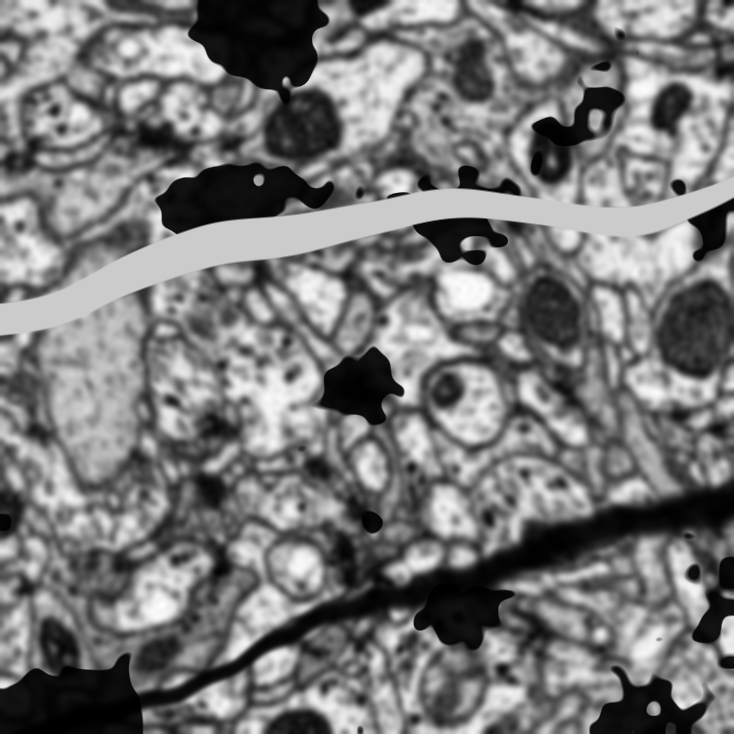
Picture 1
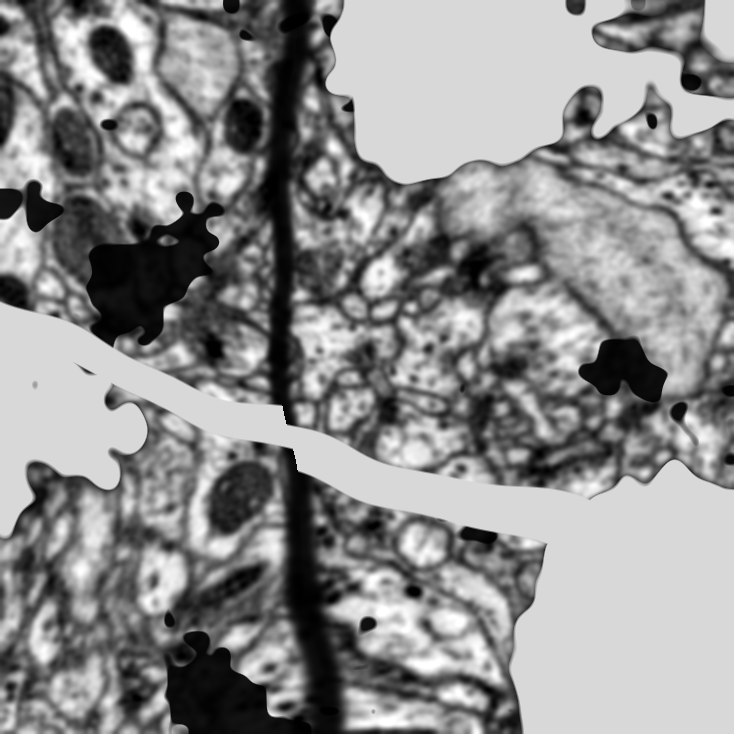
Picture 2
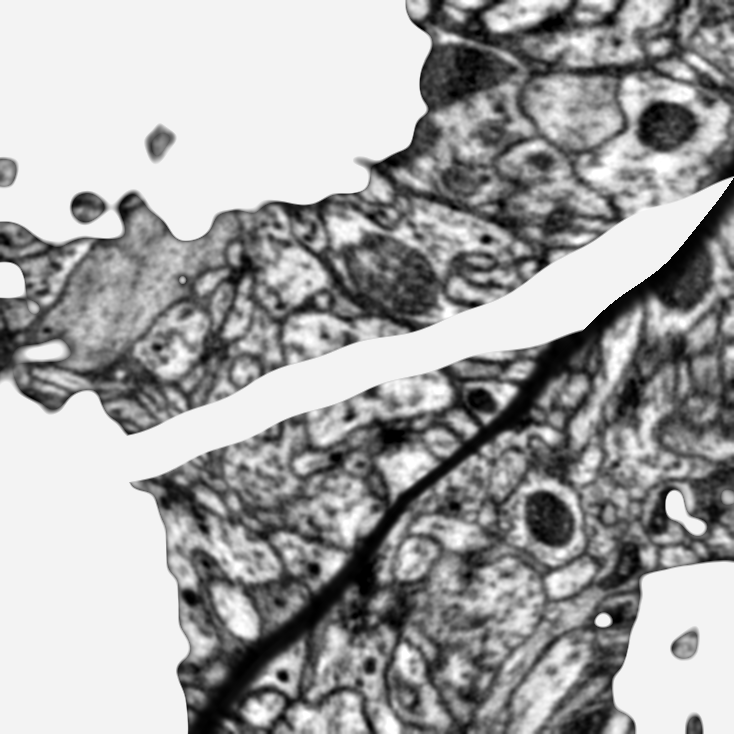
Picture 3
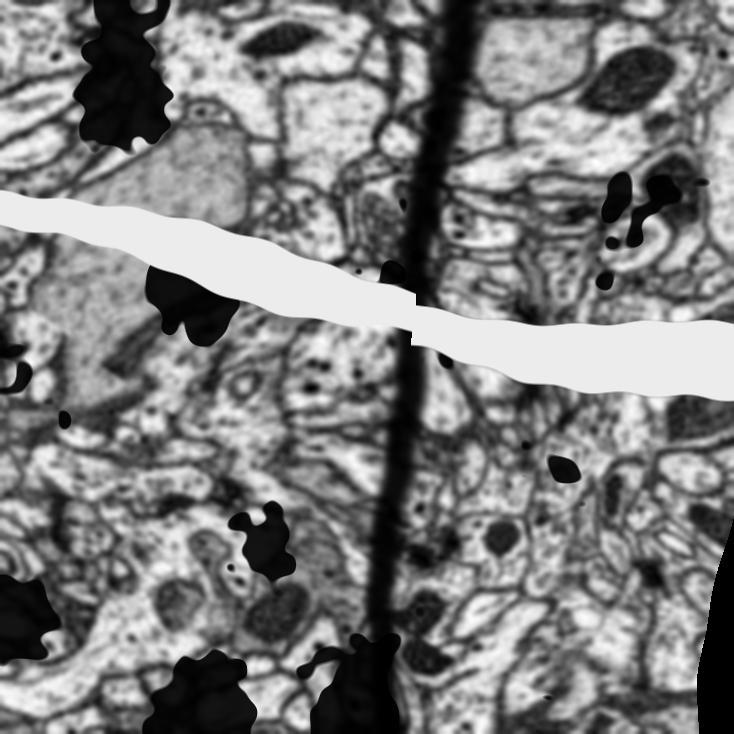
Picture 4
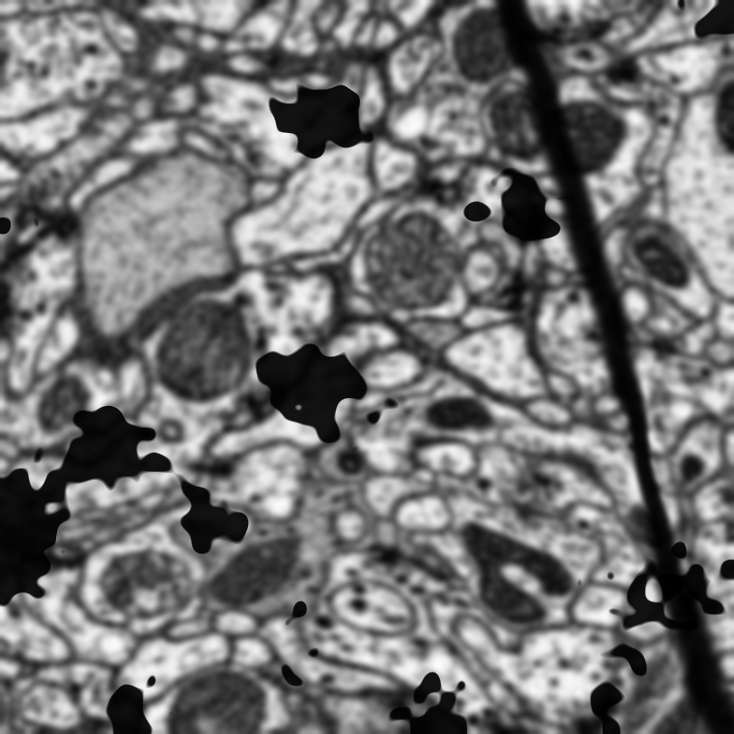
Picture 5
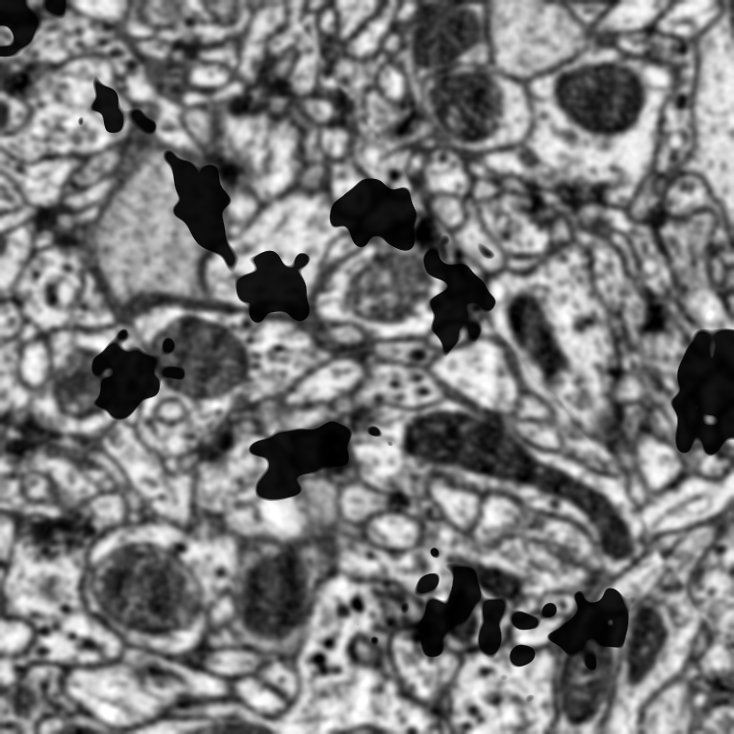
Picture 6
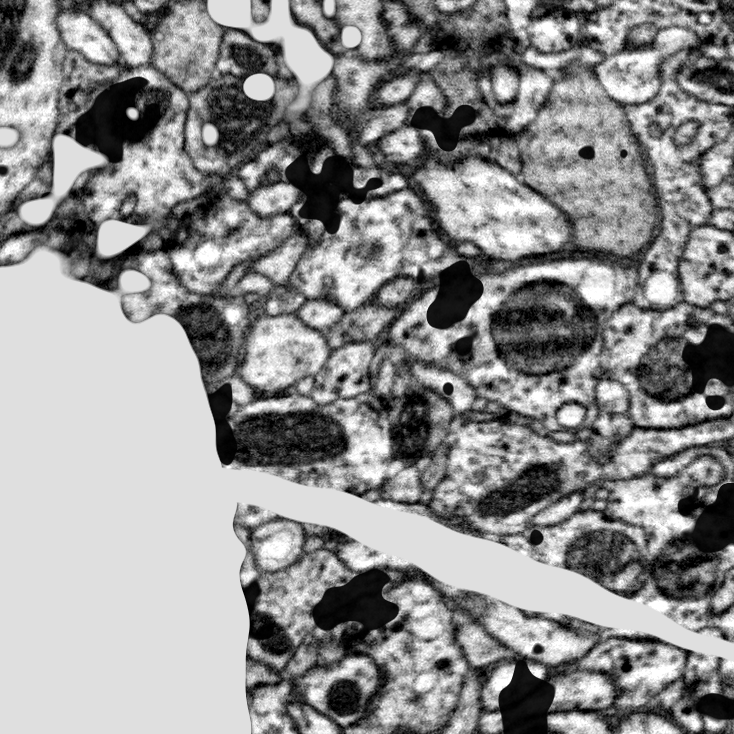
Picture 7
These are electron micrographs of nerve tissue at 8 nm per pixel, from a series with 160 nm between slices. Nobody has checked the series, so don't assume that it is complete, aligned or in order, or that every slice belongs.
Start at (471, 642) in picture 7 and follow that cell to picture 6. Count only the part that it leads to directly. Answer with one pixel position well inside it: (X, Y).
(228, 663)

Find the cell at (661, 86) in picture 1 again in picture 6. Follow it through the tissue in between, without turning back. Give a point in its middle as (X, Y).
(595, 137)

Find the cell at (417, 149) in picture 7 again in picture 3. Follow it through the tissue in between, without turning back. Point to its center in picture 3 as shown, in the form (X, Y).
(376, 187)

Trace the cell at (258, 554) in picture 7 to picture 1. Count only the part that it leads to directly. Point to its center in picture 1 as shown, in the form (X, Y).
(371, 466)

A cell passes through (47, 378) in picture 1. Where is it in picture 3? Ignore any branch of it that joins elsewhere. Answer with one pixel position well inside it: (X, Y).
(147, 262)

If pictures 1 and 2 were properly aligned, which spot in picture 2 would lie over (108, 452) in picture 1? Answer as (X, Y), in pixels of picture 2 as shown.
(663, 407)

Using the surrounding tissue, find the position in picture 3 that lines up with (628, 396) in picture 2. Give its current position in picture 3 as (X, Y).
(108, 400)

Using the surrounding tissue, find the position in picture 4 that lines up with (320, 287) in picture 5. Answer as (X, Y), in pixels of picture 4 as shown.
(327, 231)

